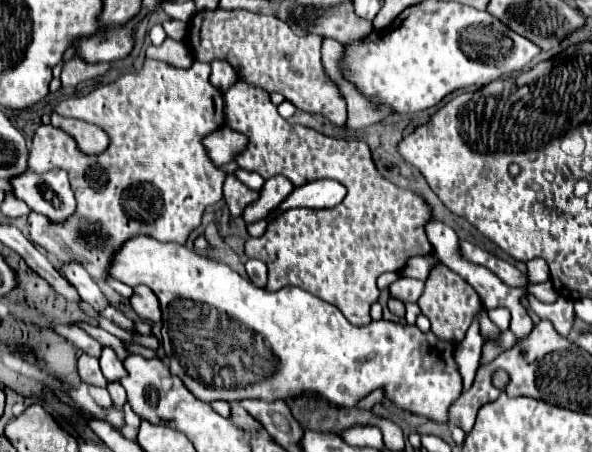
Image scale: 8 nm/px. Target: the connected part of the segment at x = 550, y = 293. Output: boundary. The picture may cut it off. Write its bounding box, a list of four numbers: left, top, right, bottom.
[527,281,559,303]

